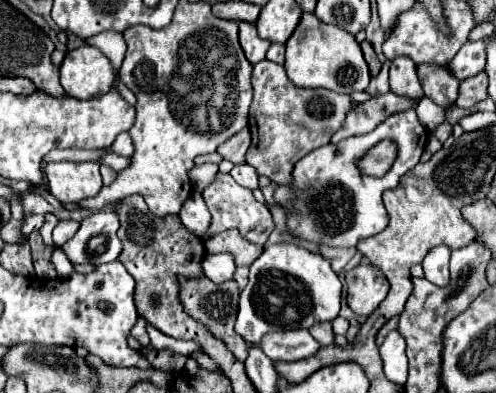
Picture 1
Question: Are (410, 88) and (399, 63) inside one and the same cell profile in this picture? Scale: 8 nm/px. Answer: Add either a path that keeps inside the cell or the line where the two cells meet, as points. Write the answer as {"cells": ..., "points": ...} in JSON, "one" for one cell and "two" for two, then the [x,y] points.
{"cells":"one","points":[[413,85]]}

